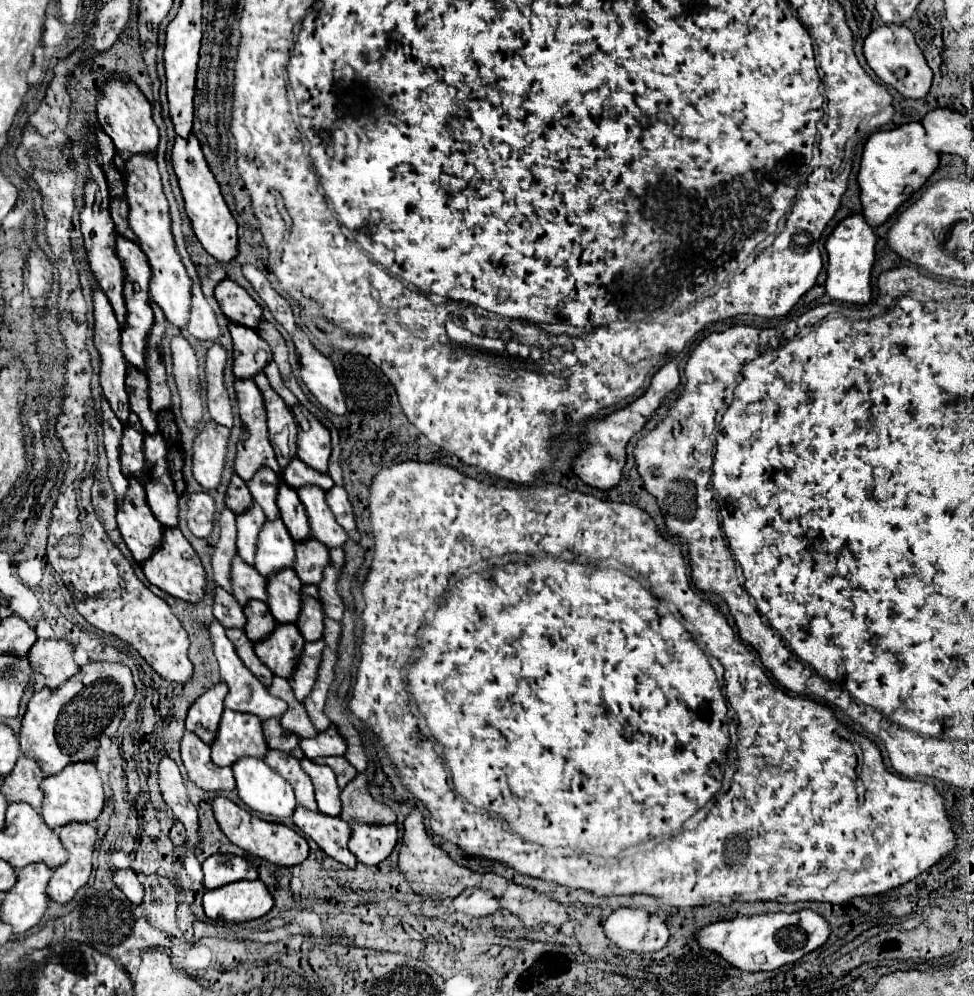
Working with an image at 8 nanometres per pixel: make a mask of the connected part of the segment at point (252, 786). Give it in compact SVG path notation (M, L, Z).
M240 758L238 762L232 764L232 772L236 778L238 796L254 812L276 816L276 818L288 818L296 810L296 798L294 798L292 784L286 778L282 778L274 768L268 768L268 764L262 758Z

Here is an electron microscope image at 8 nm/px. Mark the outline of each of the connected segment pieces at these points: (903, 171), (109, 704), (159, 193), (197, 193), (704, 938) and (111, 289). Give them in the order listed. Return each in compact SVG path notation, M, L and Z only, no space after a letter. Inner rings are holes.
M910 122L894 130L880 130L874 132L864 146L858 184L862 212L872 228L884 224L898 210L898 206L908 196L912 196L912 192L920 190L938 168L938 154L926 146L924 138L920 136L920 130L924 130L920 122Z
M88 662L64 686L54 688L54 690L42 688L41 691L34 692L34 696L28 704L28 710L22 718L22 730L20 730L22 754L28 758L34 758L46 776L58 774L62 768L66 768L72 762L90 762L96 756L100 736L106 736L106 738L116 736L120 722L124 720L126 706L132 702L134 694L136 694L136 686L132 680L132 672L126 664L122 664L122 662Z
M134 156L126 168L126 200L130 204L130 226L138 236L138 244L142 252L146 252L150 266L154 268L154 280L150 282L152 300L164 310L164 316L170 324L180 330L188 328L190 320L190 296L192 296L192 278L182 264L182 258L176 250L176 242L172 236L172 220L168 212L168 200L162 190L160 172L156 160L150 156Z
M176 136L176 144L172 150L172 164L174 164L174 172L180 180L184 206L186 206L188 218L192 220L196 238L206 248L206 252L210 252L218 262L234 260L238 256L238 224L236 224L232 212L228 210L228 204L220 192L220 186L204 160L202 146L196 136L190 136L190 138ZM186 158L194 158L194 162L188 162Z
M814 910L800 912L766 912L754 916L736 916L732 920L714 922L700 930L698 942L702 948L712 950L726 958L734 968L746 972L776 970L786 964L794 964L804 954L820 948L830 936L830 924L826 918Z
M94 148L88 152L88 162L90 162L90 170L92 170L92 176L88 180L88 186L86 186L86 206L84 210L80 212L80 222L82 222L82 234L84 234L84 242L86 242L86 250L88 250L88 260L90 260L90 268L92 272L96 274L98 282L100 282L100 288L102 292L108 296L112 308L114 308L114 314L116 314L116 320L120 322L120 328L126 326L126 302L124 302L124 266L122 262L118 260L118 254L116 254L116 240L118 240L118 234L116 234L116 224L112 220L112 214L110 214L110 194L108 194L108 184L106 184L106 178L104 178L104 172L98 168L96 160L94 160Z

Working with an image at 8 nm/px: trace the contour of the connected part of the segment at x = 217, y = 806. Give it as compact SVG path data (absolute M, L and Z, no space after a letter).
M218 796L212 802L212 810L214 816L222 828L222 832L230 838L232 844L240 846L242 850L260 856L272 864L278 866L296 866L300 862L304 862L308 858L308 842L304 836L300 836L296 830L284 826L284 824L276 824L276 822L266 822L258 816L252 816L250 812L246 812L244 808L240 808L238 804L234 804L230 798L226 796Z

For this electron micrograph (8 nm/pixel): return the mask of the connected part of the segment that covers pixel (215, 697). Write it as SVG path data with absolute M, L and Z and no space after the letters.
M218 682L208 692L204 692L188 710L186 730L198 734L206 744L212 744L216 738L226 694L228 686L224 682Z

